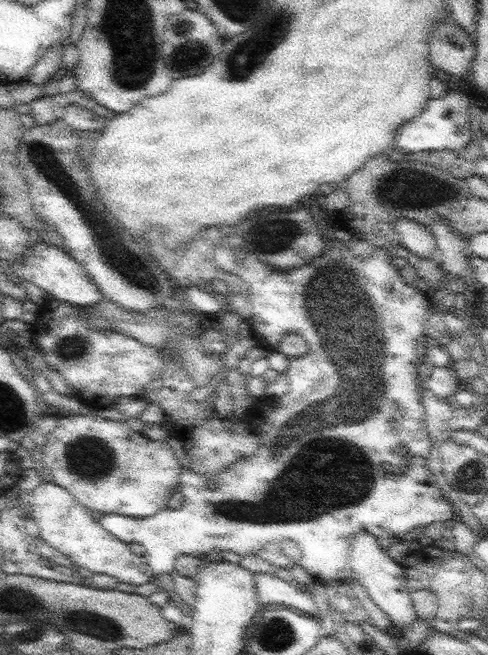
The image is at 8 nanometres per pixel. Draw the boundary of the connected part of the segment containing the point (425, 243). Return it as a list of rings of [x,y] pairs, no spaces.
[[[396,219],[396,232],[400,244],[408,249],[411,254],[420,255],[426,259],[437,257],[437,240],[434,233],[416,220]]]

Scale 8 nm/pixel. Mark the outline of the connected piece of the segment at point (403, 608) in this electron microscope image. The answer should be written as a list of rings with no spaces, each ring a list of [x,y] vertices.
[[[360,531],[354,535],[350,562],[353,570],[352,578],[356,578],[357,582],[366,589],[372,600],[388,615],[392,625],[402,628],[418,620],[411,593],[408,591],[404,568],[380,545],[376,535],[368,531]]]

